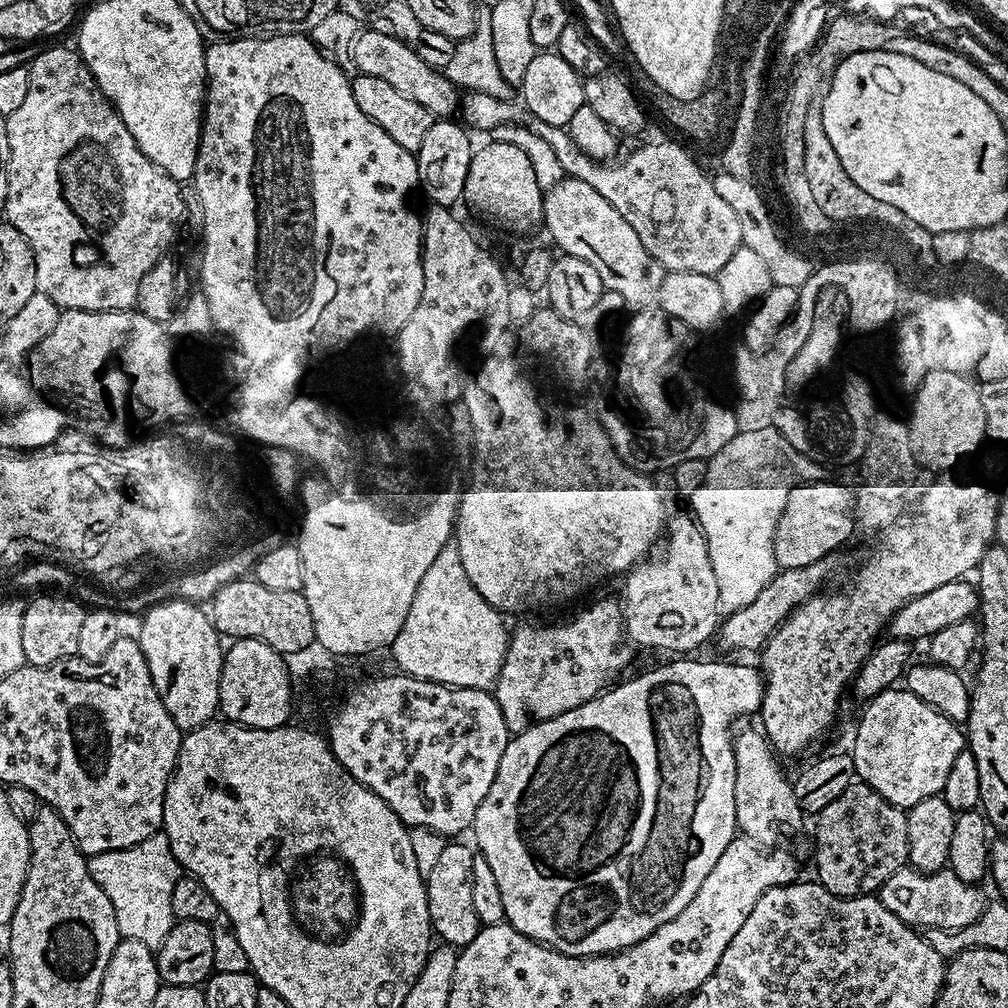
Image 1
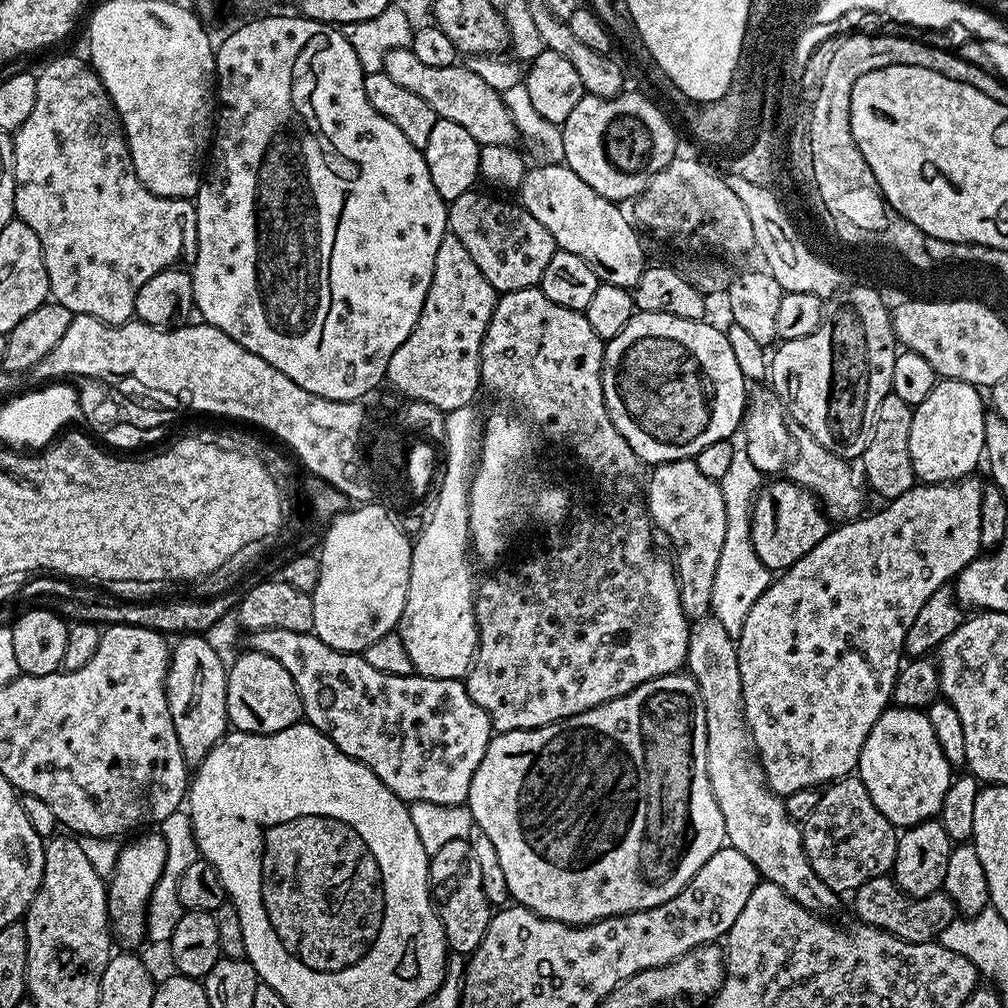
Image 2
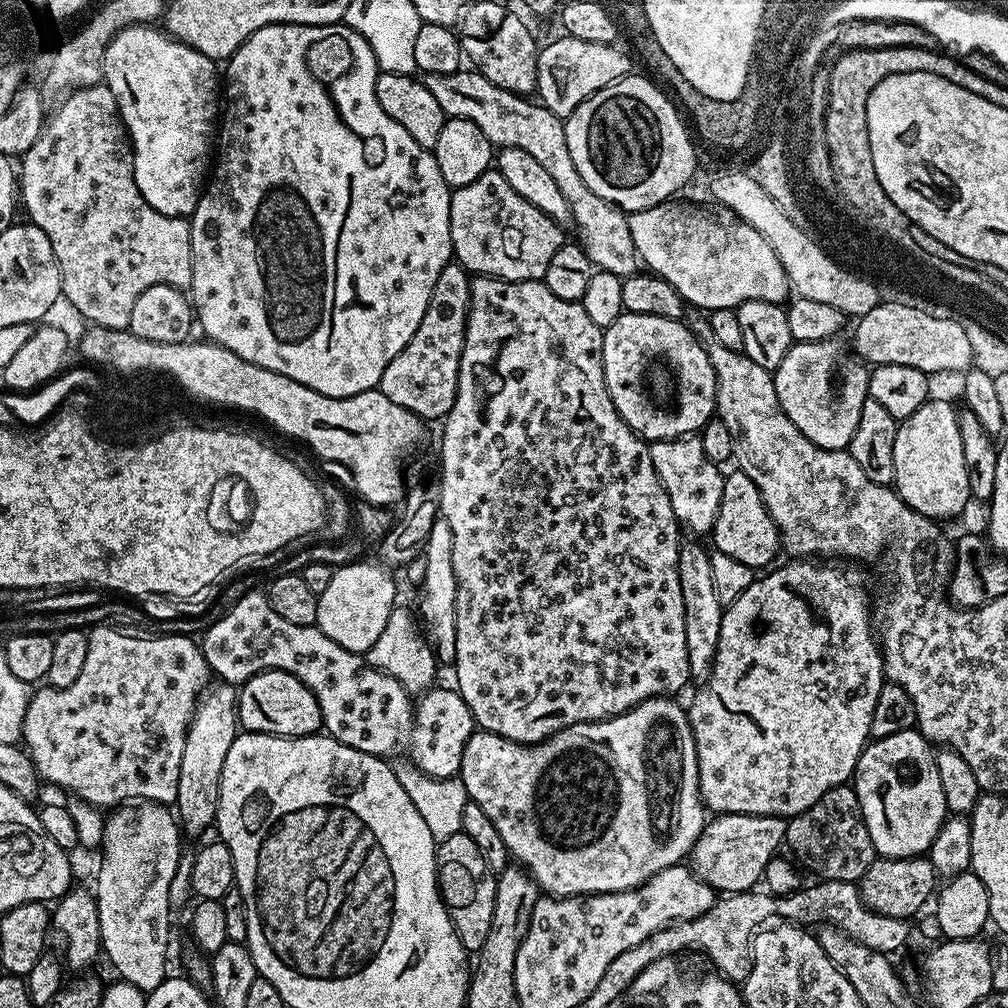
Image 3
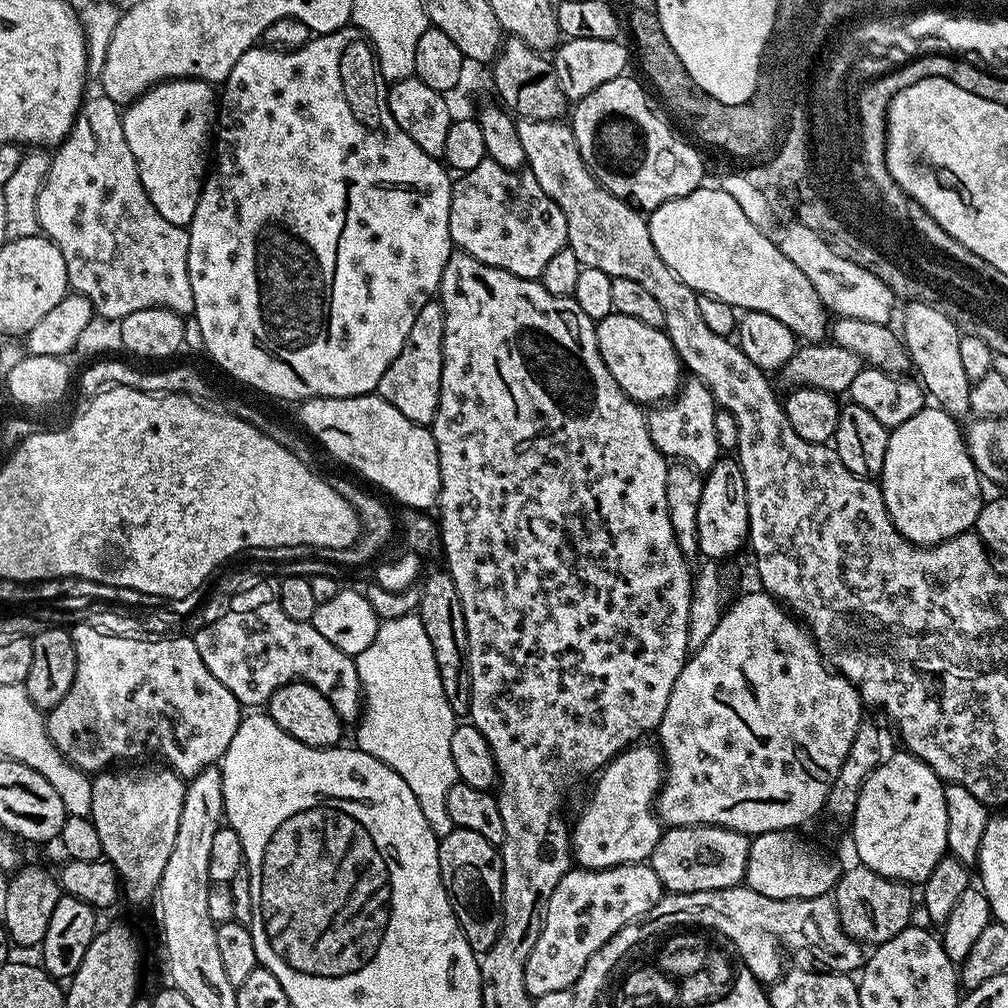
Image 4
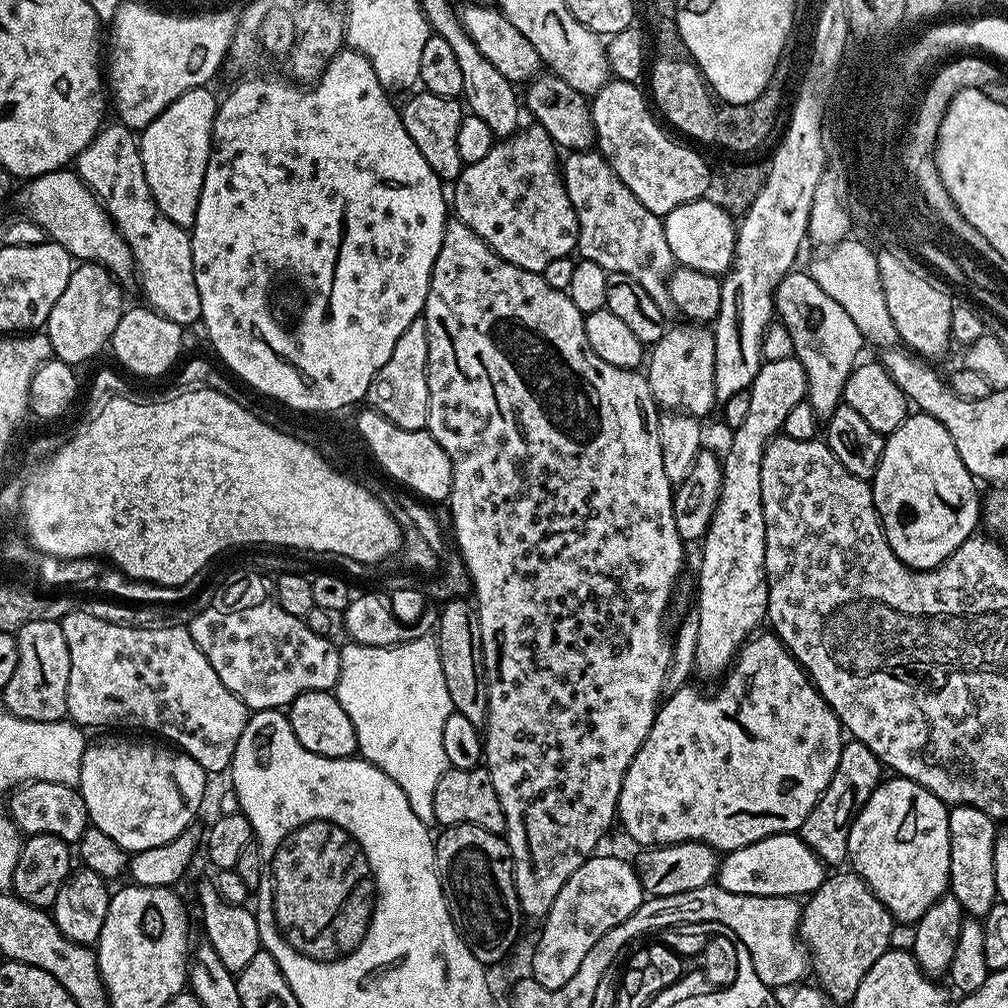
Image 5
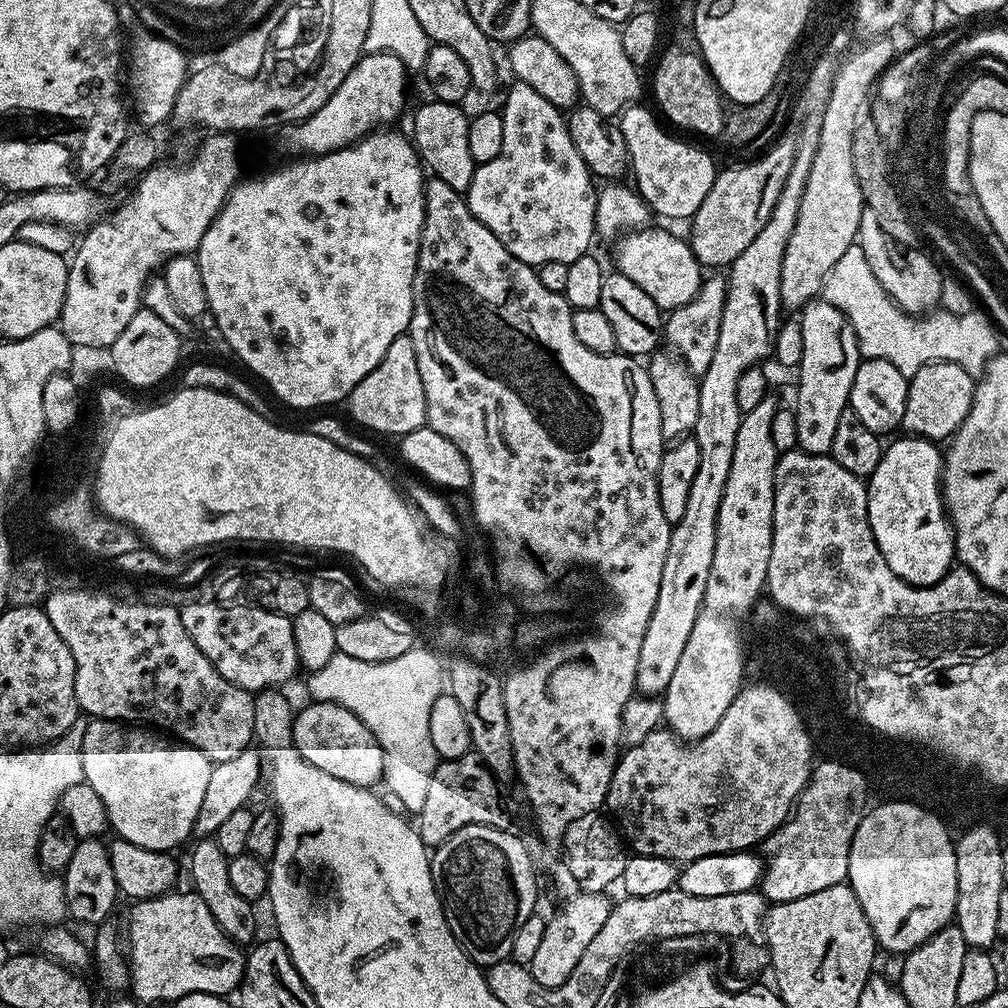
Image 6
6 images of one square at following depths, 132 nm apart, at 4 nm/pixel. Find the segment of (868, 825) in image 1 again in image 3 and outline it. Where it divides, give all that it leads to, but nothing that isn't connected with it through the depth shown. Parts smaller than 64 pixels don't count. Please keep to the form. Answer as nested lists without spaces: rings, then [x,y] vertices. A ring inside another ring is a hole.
[[[848,784],[832,788],[814,806],[791,817],[784,842],[806,870],[823,880],[858,882],[878,858],[874,842],[870,842],[870,830],[866,830],[861,817],[855,789]]]

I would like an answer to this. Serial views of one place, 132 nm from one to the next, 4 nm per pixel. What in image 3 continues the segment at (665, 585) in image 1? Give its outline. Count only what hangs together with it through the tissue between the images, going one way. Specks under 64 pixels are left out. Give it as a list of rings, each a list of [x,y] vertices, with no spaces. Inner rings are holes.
[[[699,435],[679,436],[673,440],[653,440],[648,444],[648,449],[650,450],[650,462],[654,462],[654,470],[670,498],[670,506],[674,506],[677,521],[687,531],[689,528],[692,532],[711,533],[714,522],[718,518],[718,506],[722,502],[725,473],[722,471],[721,465],[715,464],[706,456],[706,450],[702,448]]]

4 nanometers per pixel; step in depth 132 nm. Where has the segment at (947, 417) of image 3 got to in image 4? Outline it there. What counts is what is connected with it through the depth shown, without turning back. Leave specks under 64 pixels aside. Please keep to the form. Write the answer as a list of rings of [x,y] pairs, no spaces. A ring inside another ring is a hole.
[[[925,406],[918,410],[918,414],[914,414],[914,418],[906,418],[902,426],[889,431],[886,462],[880,471],[878,483],[882,490],[882,498],[886,502],[888,517],[911,544],[921,546],[940,544],[944,540],[975,529],[982,503],[982,495],[980,496],[982,477],[970,458],[962,428],[956,424],[959,424],[957,417],[946,414],[946,410],[938,406]]]

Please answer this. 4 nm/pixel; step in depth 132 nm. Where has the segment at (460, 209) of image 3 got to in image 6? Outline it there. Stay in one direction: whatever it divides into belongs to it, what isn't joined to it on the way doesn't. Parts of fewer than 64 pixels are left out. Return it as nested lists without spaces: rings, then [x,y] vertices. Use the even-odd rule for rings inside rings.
[[[513,83],[502,107],[502,150],[498,158],[476,165],[476,173],[466,193],[468,209],[522,262],[539,266],[546,262],[569,264],[589,255],[588,248],[596,236],[596,193],[597,185],[588,170],[588,164],[578,154],[570,134],[566,116],[561,109],[553,106],[538,90],[528,84]]]

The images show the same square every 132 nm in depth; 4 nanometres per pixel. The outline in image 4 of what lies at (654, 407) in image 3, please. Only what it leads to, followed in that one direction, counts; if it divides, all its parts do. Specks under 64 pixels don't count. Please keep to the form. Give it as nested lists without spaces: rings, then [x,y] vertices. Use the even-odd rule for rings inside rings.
[[[613,310],[606,318],[598,321],[596,337],[602,362],[606,362],[606,370],[610,370],[614,382],[618,382],[621,390],[637,404],[656,406],[680,391],[680,356],[663,328],[646,326],[646,322],[638,322],[638,318],[626,318],[626,314]]]

